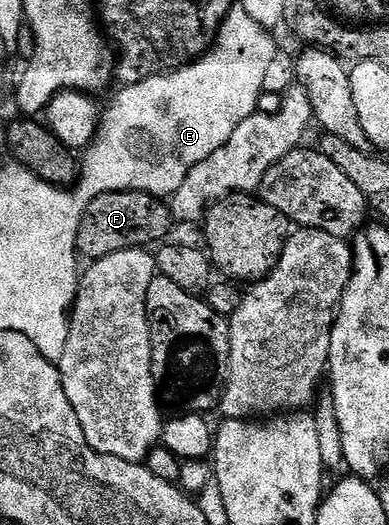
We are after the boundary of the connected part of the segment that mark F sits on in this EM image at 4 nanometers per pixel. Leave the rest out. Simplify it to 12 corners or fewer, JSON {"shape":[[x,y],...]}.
{"shape":[[104,193],[84,209],[77,252],[93,261],[161,244],[169,202]]}

